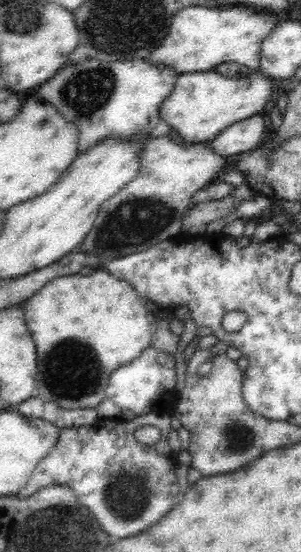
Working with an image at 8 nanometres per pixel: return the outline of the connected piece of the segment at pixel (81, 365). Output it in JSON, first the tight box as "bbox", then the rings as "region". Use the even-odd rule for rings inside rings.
{"bbox":[20,269,158,409],"region":[[[104,269],[89,275],[78,273],[58,277],[50,281],[50,285],[43,285],[30,299],[21,302],[20,306],[38,353],[38,389],[34,389],[33,396],[46,397],[46,401],[55,401],[70,409],[98,406],[107,391],[112,372],[140,357],[146,347],[151,345],[158,320],[154,312],[146,309],[140,295],[127,281],[112,277]]]}

